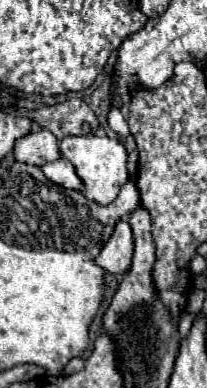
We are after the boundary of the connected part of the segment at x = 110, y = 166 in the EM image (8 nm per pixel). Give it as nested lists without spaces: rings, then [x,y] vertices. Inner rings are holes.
[[[85,135],[85,137],[65,137],[61,139],[61,155],[65,159],[69,159],[75,169],[77,175],[83,181],[83,193],[97,201],[99,205],[109,205],[115,201],[115,197],[119,195],[121,185],[125,185],[125,181],[129,181],[129,173],[127,173],[127,151],[125,145],[117,139],[109,139],[105,137],[97,137],[97,135]]]

